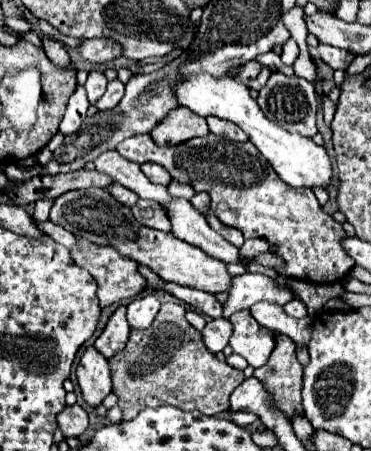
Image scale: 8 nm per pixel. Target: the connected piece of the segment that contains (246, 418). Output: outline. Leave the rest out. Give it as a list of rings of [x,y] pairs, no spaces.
[[[230,412],[230,420],[240,424],[242,428],[246,428],[246,426],[254,424],[258,420],[258,416],[254,412]]]

